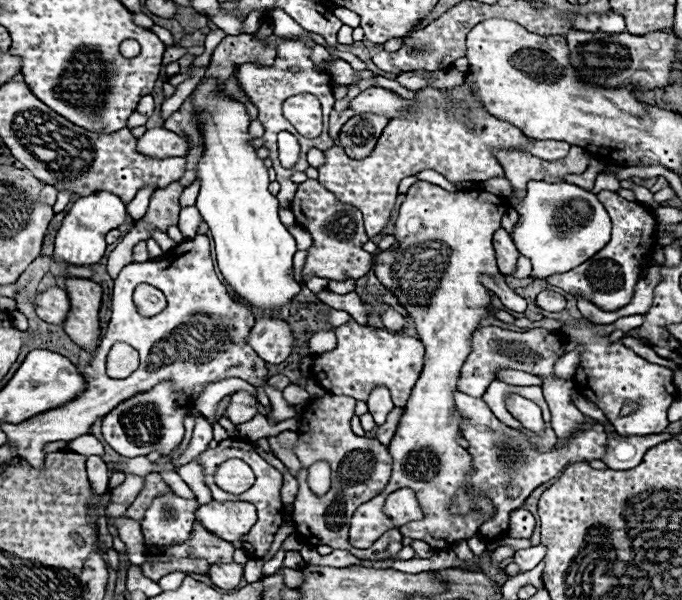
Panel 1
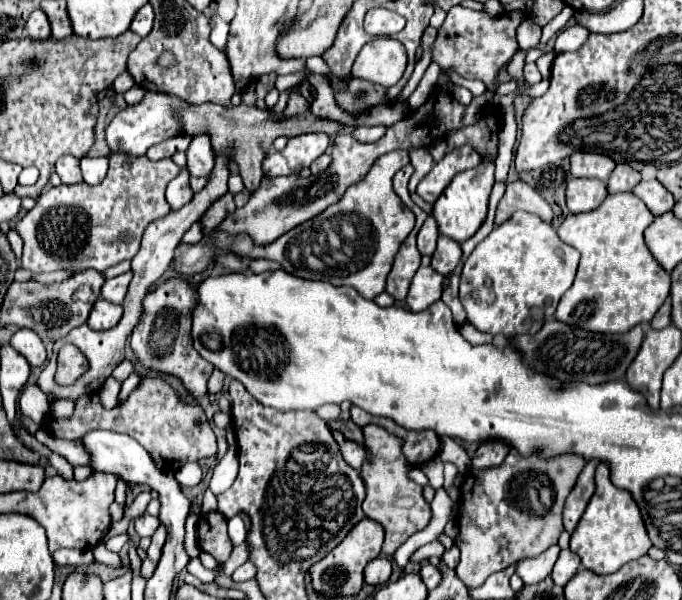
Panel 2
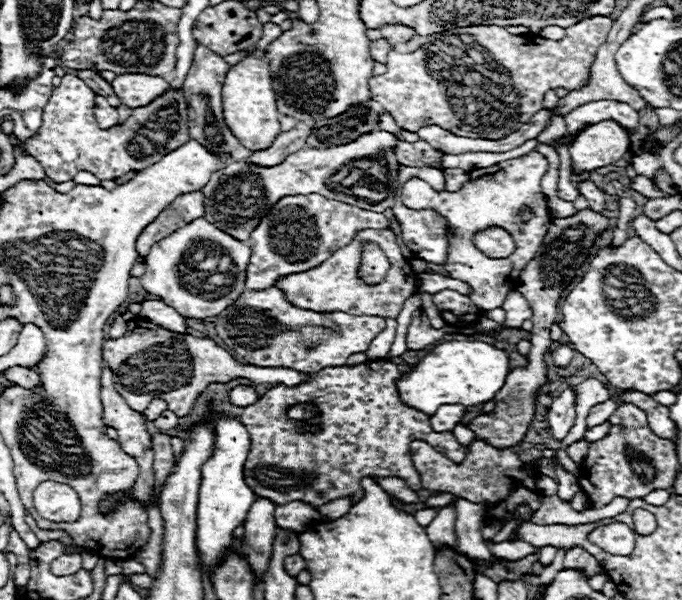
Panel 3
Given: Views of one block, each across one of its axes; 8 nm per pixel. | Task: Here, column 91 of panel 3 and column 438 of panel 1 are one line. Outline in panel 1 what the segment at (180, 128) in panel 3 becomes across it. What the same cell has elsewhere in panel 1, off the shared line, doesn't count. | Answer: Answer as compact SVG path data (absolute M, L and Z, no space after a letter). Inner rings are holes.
M466 84L438 92L436 88L422 88L422 116L392 118L384 128L382 136L378 138L378 144L372 154L362 160L348 158L342 146L332 146L324 150L324 164L318 168L318 182L328 188L340 202L350 204L364 214L366 232L372 238L386 228L390 212L394 208L398 184L406 176L414 176L422 170L436 170L444 174L450 182L484 182L492 176L498 178L504 176L504 168L496 160L492 150L500 148L518 148L544 160L558 160L568 154L570 144L560 140L526 140L522 130L492 116L480 102L478 94ZM456 100L462 100L468 106L468 114L474 120L474 128L468 128L464 122L454 120L450 104Z

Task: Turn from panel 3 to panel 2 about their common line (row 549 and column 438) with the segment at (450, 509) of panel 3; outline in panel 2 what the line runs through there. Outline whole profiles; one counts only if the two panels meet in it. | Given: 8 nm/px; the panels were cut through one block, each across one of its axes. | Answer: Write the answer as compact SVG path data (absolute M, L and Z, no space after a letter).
M440 436L440 452L438 452L438 458L442 462L454 462L460 470L460 474L464 474L468 468L470 468L470 458L466 454L466 450L452 438L448 436Z

